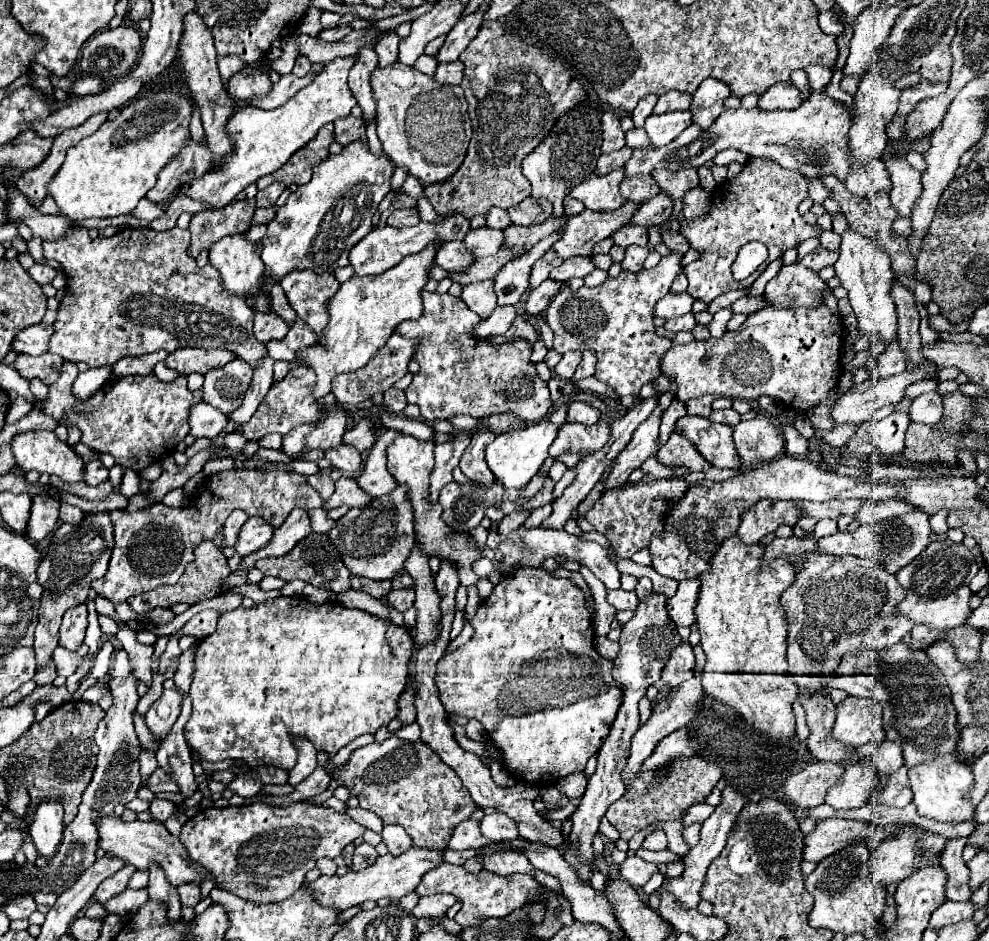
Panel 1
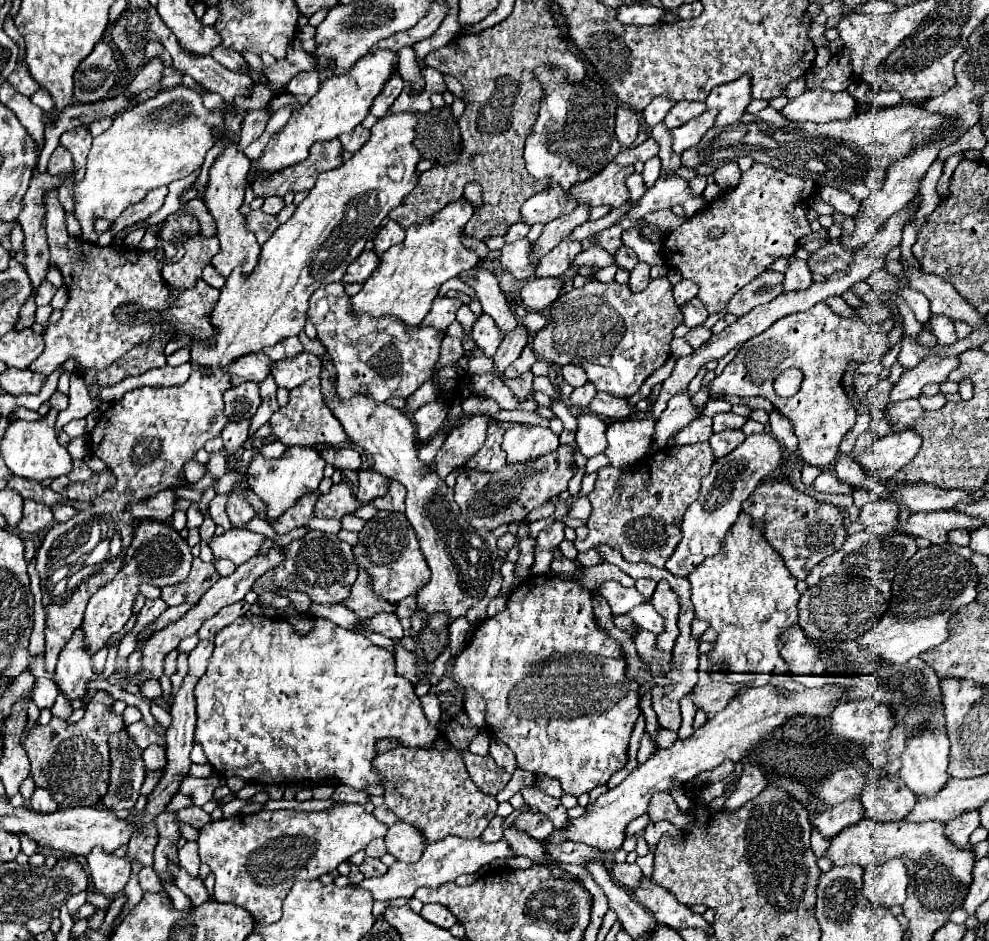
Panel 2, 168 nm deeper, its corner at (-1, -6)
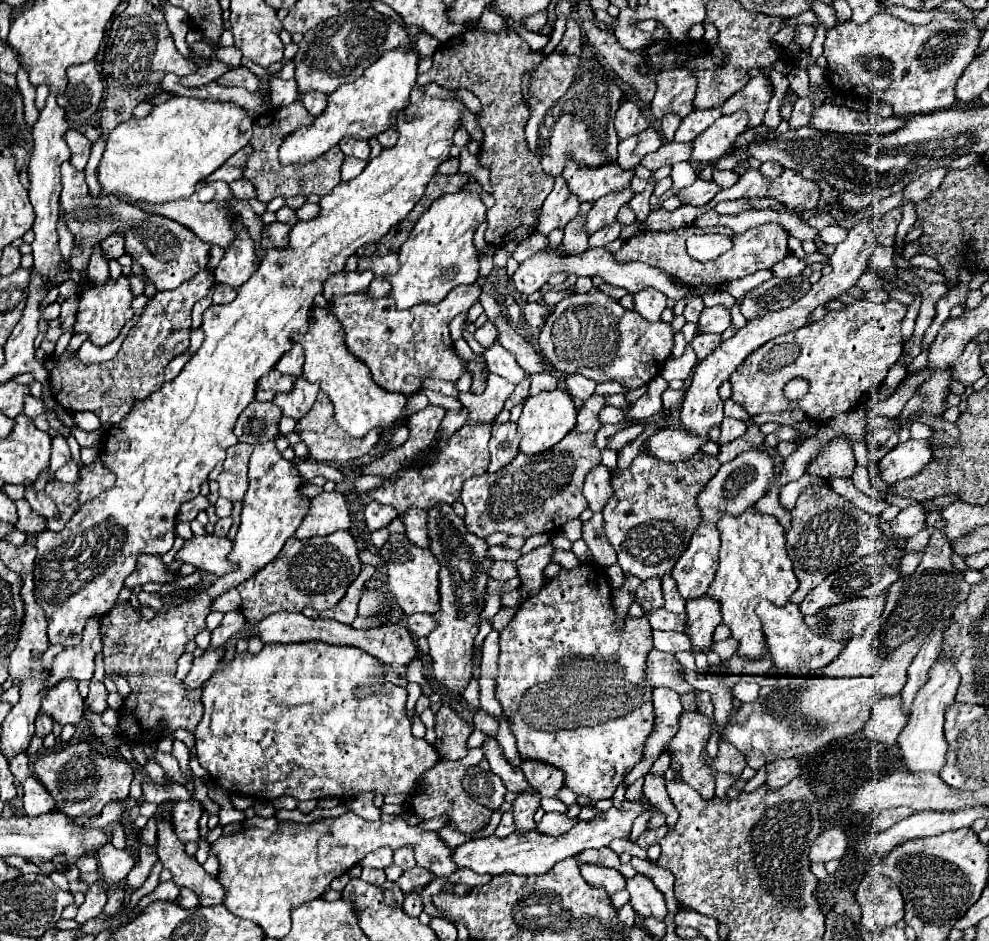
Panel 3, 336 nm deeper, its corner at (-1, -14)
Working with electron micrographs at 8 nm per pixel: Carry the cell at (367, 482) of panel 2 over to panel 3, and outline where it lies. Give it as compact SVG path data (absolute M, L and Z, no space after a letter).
M372 502L364 508L364 520L366 520L368 532L376 532L380 528L386 528L394 518L398 518L398 514L392 506L380 506L378 502Z

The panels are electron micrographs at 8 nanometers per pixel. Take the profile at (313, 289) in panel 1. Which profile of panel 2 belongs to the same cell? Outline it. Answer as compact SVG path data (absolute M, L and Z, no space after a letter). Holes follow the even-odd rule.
M342 282L328 284L310 296L310 308L306 312L336 366L336 390L340 398L350 400L352 396L364 394L376 402L384 402L392 396L406 398L416 392L432 376L444 336L432 326L410 328L394 318L382 318L380 322L374 318L352 318L348 298ZM386 362L394 362L394 368L384 368Z

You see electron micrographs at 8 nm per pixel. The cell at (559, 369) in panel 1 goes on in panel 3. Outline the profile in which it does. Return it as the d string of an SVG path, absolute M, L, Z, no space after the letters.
M572 374L566 378L566 388L568 392L572 394L572 398L578 398L578 400L586 400L594 394L594 388L596 388L596 382L590 380L590 378L584 378L584 376L578 376L578 374Z

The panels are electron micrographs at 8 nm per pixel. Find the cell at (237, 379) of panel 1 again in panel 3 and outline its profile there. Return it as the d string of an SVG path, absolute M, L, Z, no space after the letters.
M252 402L252 406L246 406L244 412L238 418L234 434L238 436L240 442L246 444L258 444L258 442L270 442L278 440L280 422L282 414L272 402Z

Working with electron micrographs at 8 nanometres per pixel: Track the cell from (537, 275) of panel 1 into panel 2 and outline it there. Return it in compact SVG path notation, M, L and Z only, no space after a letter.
M564 238L560 246L552 248L536 266L536 278L550 278L550 276L562 276L570 266L572 260L580 254L580 242L572 242Z

